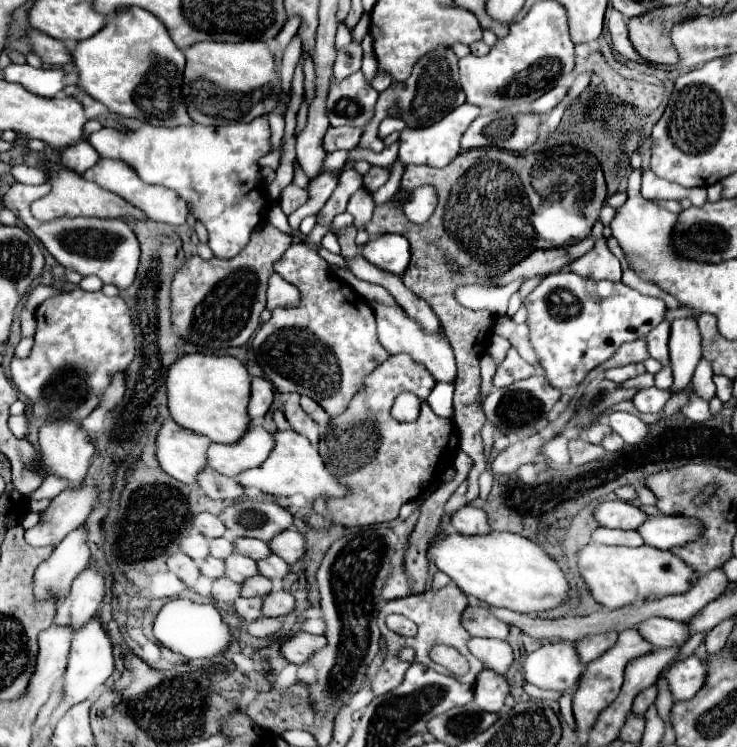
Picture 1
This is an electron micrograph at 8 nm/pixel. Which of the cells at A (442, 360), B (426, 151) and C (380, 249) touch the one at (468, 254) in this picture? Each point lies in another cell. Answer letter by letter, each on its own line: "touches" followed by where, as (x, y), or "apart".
A: touches (453, 352)
B: touches (434, 167)
C: touches (408, 243)

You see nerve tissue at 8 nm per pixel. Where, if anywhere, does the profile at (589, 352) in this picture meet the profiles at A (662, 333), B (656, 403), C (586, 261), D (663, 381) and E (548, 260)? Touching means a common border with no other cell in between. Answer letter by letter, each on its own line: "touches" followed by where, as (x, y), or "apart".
A: touches (652, 328)
B: apart
C: touches (592, 278)
D: apart
E: touches (554, 272)

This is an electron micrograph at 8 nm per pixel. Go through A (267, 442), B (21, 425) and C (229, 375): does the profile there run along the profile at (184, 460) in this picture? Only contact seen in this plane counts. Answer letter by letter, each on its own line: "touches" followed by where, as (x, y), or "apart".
A: touches (206, 455)
B: apart
C: touches (191, 429)

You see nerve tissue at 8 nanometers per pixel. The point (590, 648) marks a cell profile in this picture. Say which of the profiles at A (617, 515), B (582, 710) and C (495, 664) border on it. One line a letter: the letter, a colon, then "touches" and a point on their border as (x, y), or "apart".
A: apart
B: touches (603, 653)
C: apart

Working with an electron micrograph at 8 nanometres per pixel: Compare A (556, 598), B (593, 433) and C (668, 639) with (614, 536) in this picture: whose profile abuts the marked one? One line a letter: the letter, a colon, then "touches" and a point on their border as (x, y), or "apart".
A: apart
B: apart
C: apart

